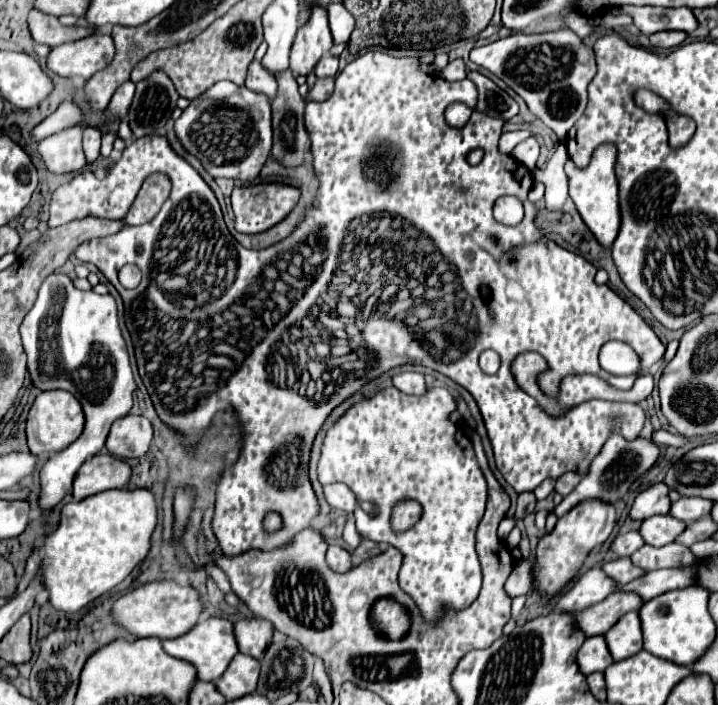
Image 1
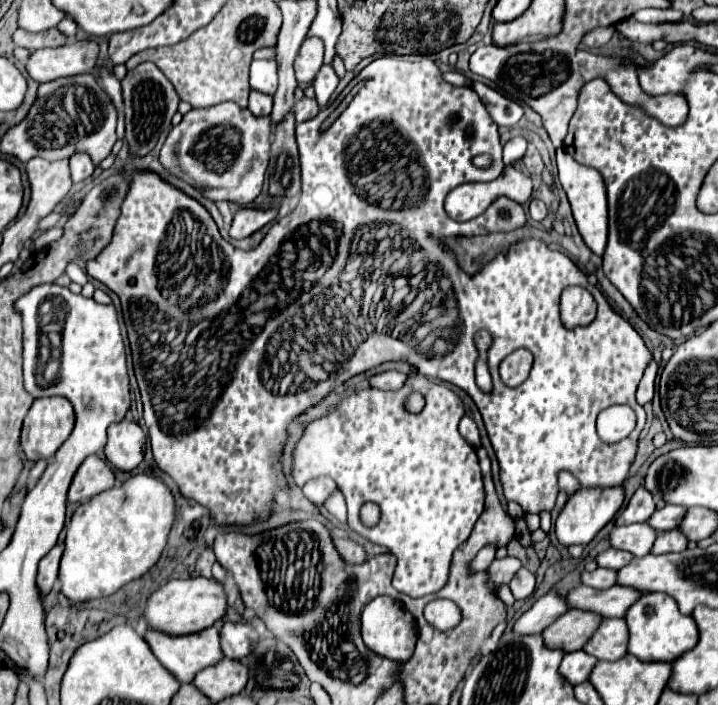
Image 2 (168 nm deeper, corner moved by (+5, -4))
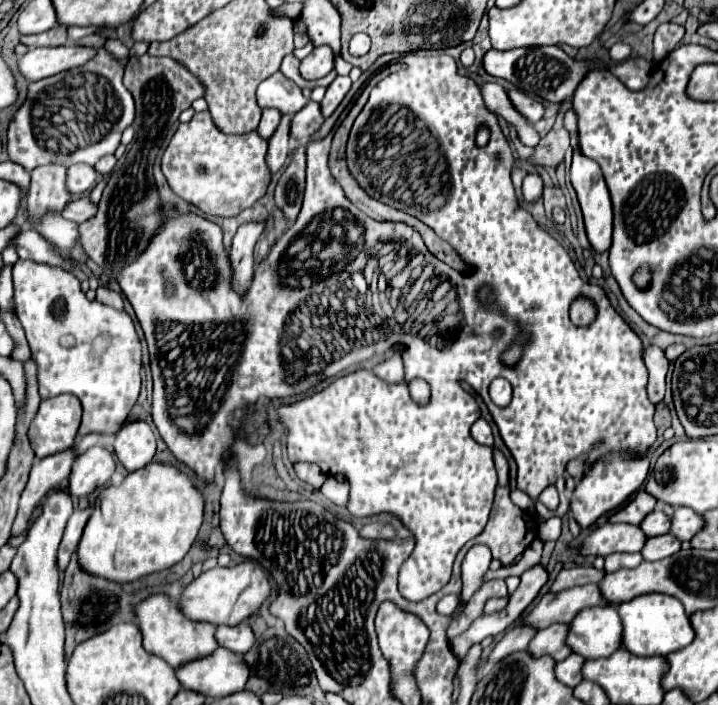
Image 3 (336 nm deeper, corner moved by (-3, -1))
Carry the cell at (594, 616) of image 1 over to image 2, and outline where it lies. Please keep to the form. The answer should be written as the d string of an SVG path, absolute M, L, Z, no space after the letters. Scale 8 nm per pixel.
M567 611L557 621L553 621L543 633L543 643L547 649L561 649L565 653L581 649L589 635L599 627L601 617L595 613Z

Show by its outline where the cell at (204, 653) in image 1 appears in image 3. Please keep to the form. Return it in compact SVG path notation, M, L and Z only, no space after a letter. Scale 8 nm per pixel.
M155 594L155 596L147 598L145 602L141 602L137 606L135 612L139 618L139 628L143 632L143 648L149 650L151 654L157 654L173 668L179 668L193 660L205 658L205 656L213 654L215 648L219 648L219 642L215 642L215 626L187 620L179 612L179 608L173 606L173 602L163 594Z

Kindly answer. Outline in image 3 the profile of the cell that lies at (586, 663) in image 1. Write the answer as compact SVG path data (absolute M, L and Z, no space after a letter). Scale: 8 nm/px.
M573 652L569 658L565 658L563 662L557 664L557 668L555 668L557 680L563 682L563 684L567 684L567 686L571 686L571 688L577 686L583 680L583 676L581 676L583 662L585 662L585 658Z

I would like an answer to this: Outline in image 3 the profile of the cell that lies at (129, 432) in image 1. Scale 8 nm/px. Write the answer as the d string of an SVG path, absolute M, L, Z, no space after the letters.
M143 420L127 422L115 438L115 454L129 472L147 466L155 456L155 434L149 424Z

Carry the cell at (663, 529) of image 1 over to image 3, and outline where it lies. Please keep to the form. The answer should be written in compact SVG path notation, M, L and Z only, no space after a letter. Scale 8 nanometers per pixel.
M605 524L595 528L585 540L581 554L607 556L613 552L641 552L647 536L639 526L633 524Z

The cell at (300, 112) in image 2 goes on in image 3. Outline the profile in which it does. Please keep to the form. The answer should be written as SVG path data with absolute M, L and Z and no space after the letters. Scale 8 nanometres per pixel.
M313 100L307 102L307 106L303 110L299 110L299 114L293 116L291 120L291 136L299 142L307 142L323 124L323 114L321 114L321 106Z

